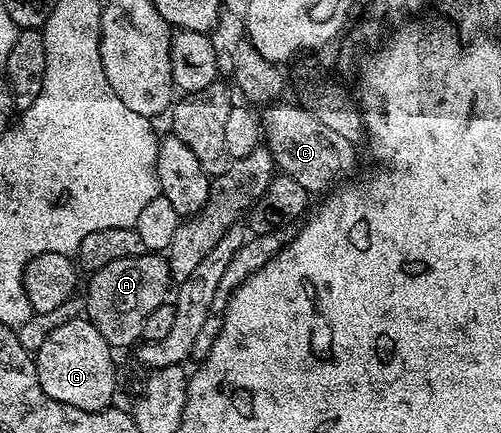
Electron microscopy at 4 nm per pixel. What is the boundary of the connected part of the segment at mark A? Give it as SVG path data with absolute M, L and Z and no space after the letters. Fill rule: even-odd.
M157 252L127 256L127 260L103 264L103 268L92 271L88 278L89 287L83 290L84 317L114 348L132 347L141 338L143 320L147 320L147 316L151 316L151 312L163 305L171 294L169 259Z

